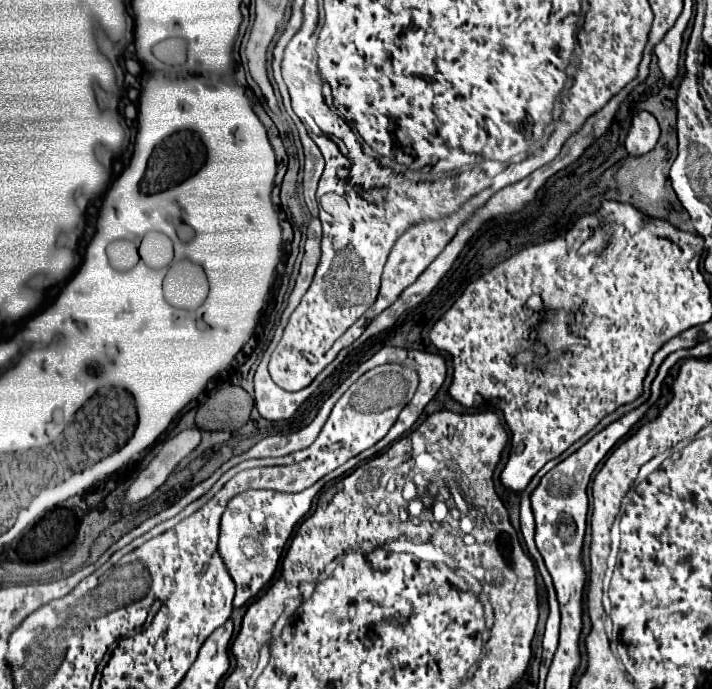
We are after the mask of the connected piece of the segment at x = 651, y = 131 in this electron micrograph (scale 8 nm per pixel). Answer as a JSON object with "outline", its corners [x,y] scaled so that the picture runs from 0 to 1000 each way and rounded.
{"outline":[[[906,160],[889,165],[886,183],[883,183],[883,192],[878,200],[881,221],[889,226],[909,224],[923,209],[923,200],[926,200],[926,180],[923,180],[920,168]]]}

